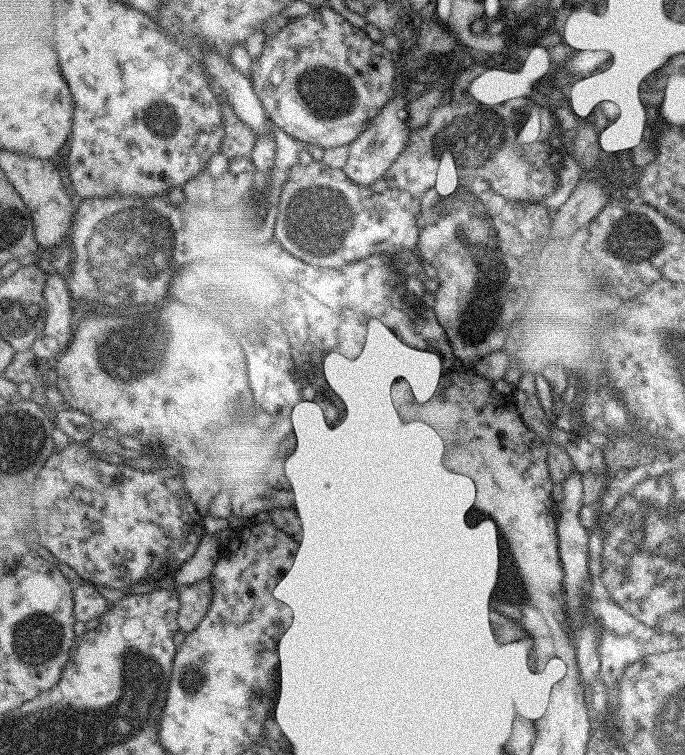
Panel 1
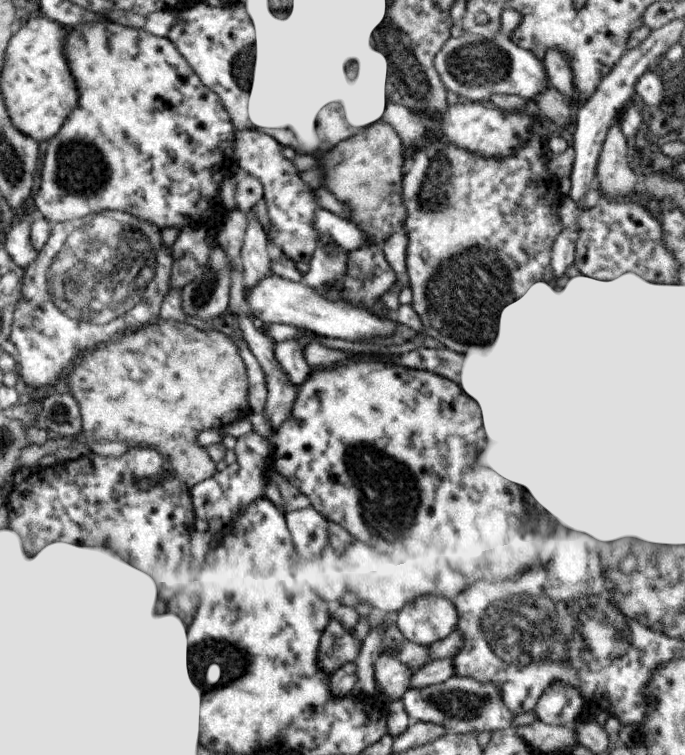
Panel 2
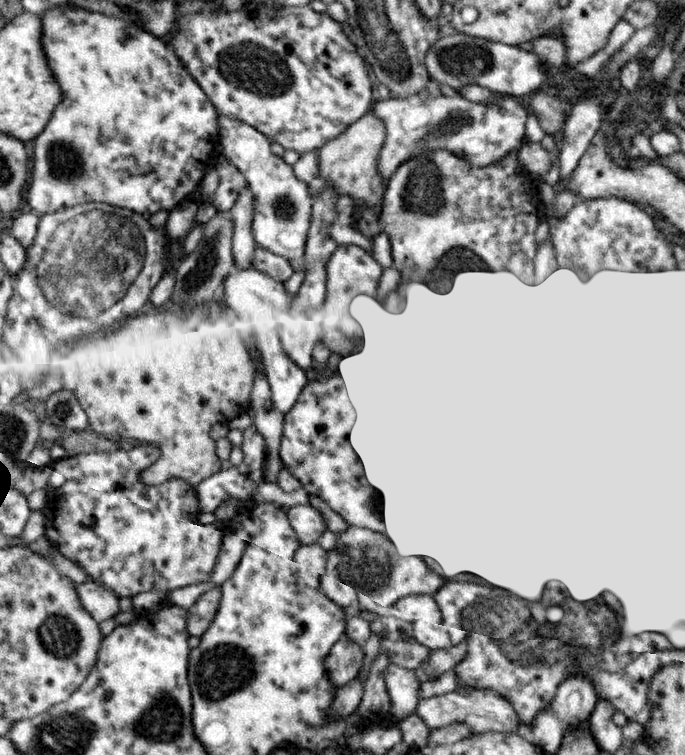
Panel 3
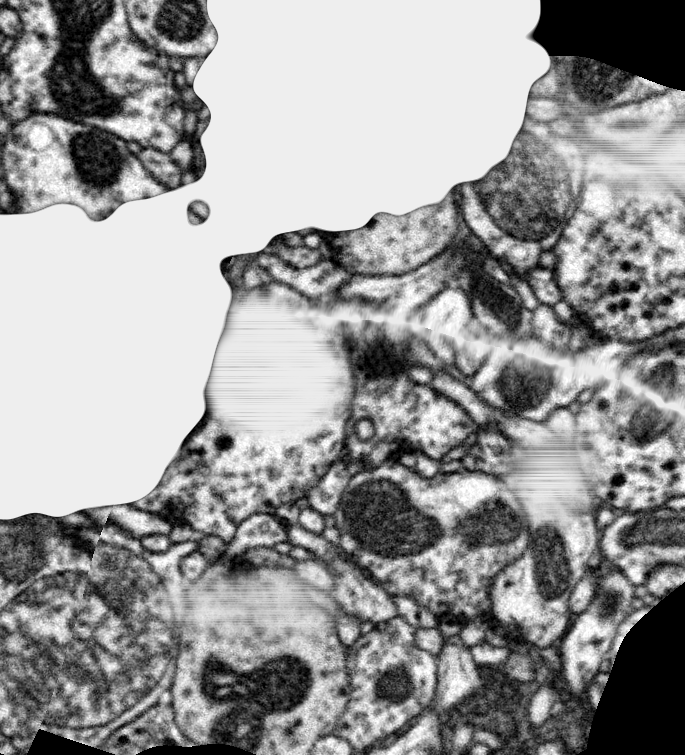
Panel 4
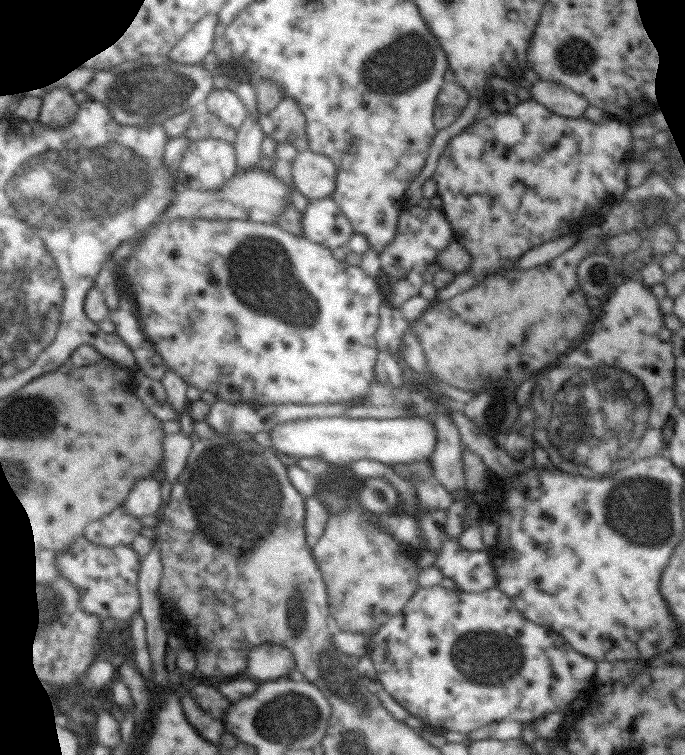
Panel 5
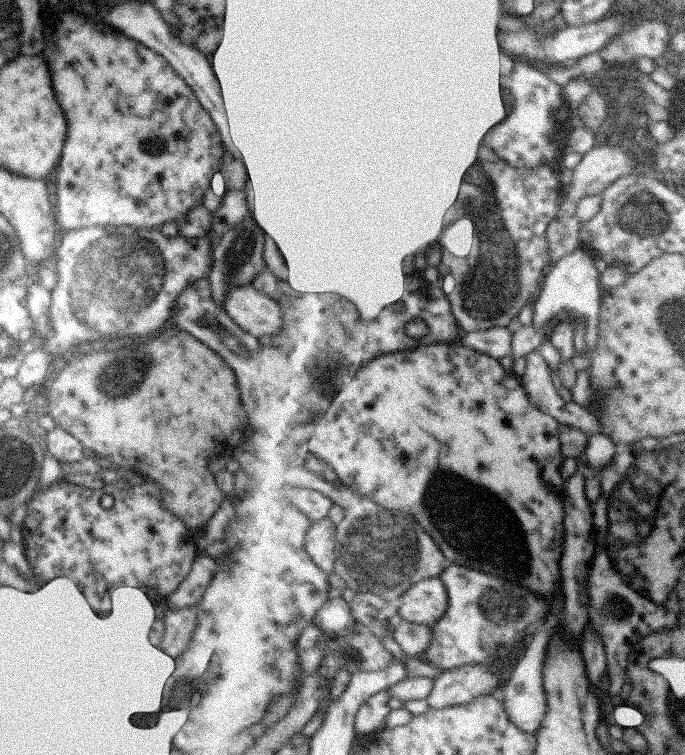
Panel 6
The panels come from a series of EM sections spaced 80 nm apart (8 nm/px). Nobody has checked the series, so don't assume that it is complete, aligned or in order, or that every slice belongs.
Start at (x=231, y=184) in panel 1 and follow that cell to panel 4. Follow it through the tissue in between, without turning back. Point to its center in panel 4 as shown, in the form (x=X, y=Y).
(x=544, y=325)

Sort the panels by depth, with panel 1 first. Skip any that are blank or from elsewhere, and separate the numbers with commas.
1, 6, 4, 3, 2, 5

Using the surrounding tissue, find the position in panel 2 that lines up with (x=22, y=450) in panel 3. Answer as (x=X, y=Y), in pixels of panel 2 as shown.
(x=18, y=456)

